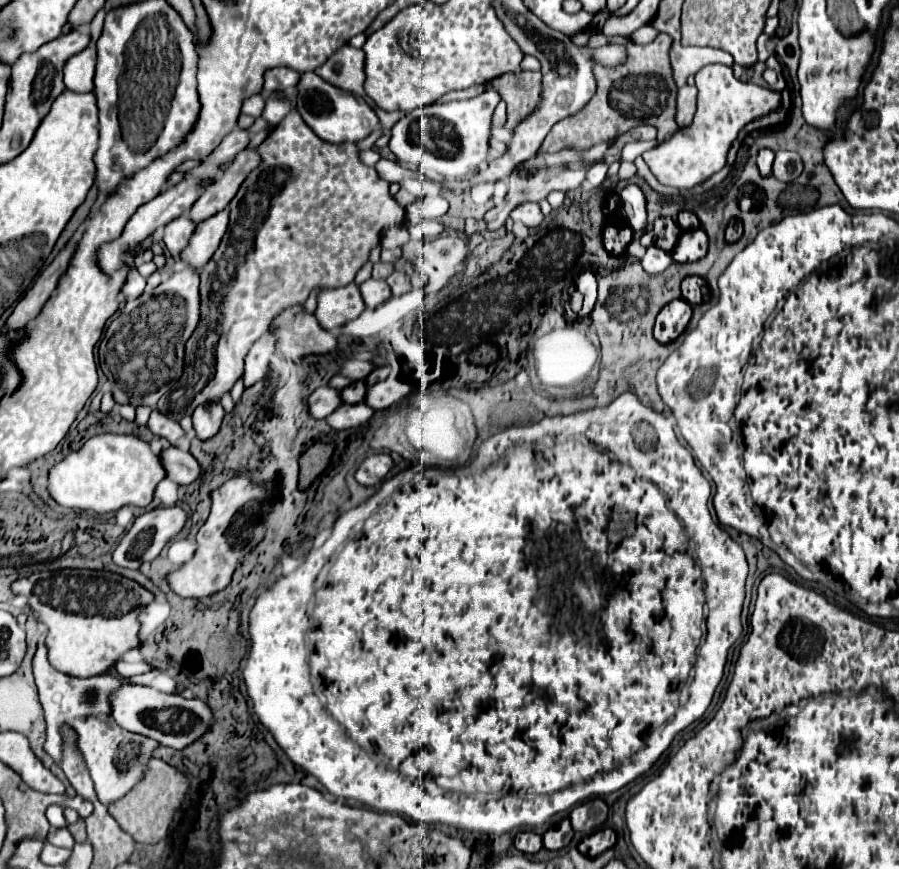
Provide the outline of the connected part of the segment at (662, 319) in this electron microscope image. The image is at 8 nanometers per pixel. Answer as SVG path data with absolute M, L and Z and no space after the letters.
M685 300L669 302L657 316L655 322L655 338L661 344L673 342L685 330L687 322L691 320L691 306Z

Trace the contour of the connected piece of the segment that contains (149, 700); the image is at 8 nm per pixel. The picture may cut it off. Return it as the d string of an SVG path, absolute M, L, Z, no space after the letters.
M119 686L119 690L109 696L109 704L115 722L123 730L153 738L159 744L171 746L175 750L183 750L191 742L195 742L209 728L211 722L209 708L201 700L187 700L147 686Z

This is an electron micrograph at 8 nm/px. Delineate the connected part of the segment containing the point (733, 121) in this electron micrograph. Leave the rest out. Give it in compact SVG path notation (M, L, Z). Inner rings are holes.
M709 64L701 68L695 74L695 86L699 94L697 94L697 110L693 122L685 128L679 128L673 134L673 138L657 144L655 148L643 154L643 160L649 162L651 172L665 186L691 188L707 180L711 174L719 172L725 166L727 152L733 140L737 138L739 130L753 118L759 118L779 108L781 102L779 92L773 92L757 84L739 82L733 76L733 70L723 64Z

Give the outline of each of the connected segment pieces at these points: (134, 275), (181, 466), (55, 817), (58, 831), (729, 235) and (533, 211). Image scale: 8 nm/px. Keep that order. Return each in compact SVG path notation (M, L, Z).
M137 266L133 270L127 272L127 278L121 286L121 292L127 296L127 298L137 298L143 294L143 288L145 288L145 278L137 272Z
M169 446L159 452L159 460L165 468L165 476L177 484L191 484L199 478L199 464L187 450Z
M51 804L47 808L47 820L51 826L67 826L67 822L63 818L63 808L59 804Z
M55 828L47 834L47 842L53 846L63 846L63 848L71 848L73 846L73 836L69 834L67 828Z
M737 218L731 220L727 224L727 230L725 230L725 240L727 242L737 242L741 238L741 234L743 234L743 224Z
M523 202L517 208L513 208L513 220L523 220L525 226L539 226L543 222L543 214L537 204Z

